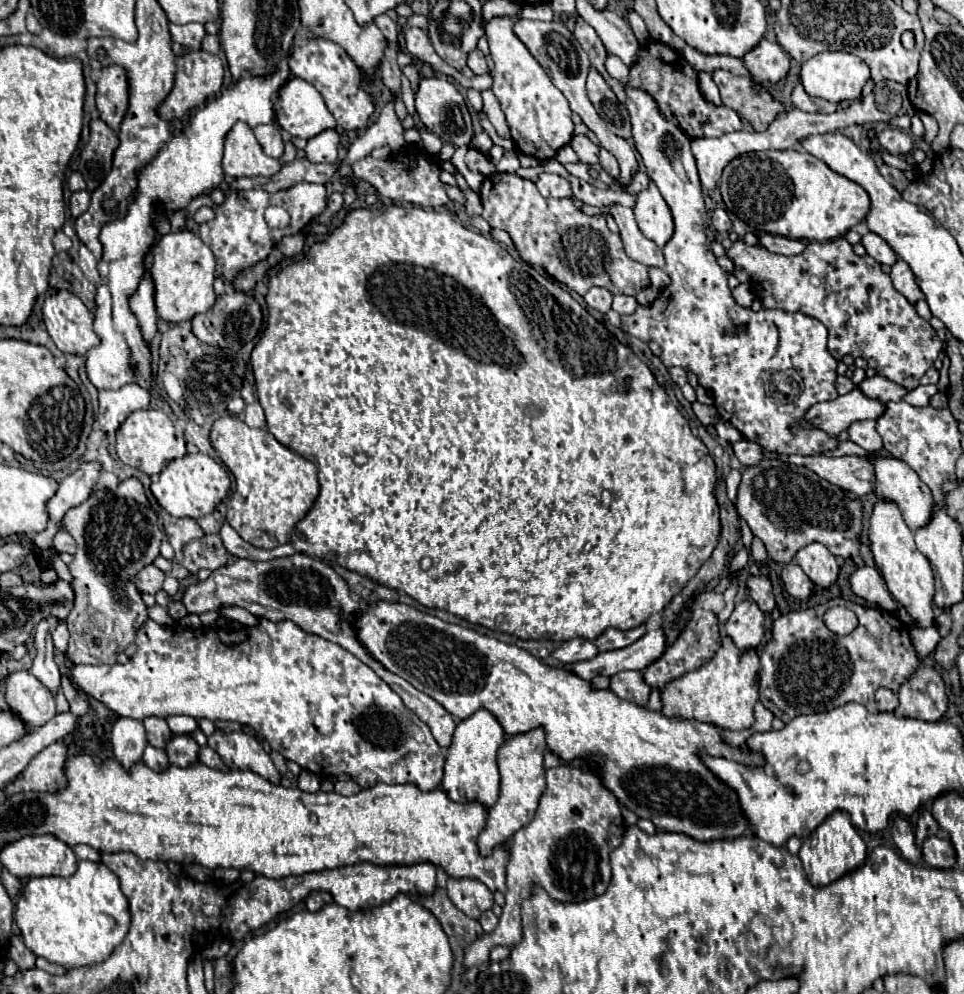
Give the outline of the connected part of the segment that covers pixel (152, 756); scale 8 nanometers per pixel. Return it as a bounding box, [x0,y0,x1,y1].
[142,744,170,770]

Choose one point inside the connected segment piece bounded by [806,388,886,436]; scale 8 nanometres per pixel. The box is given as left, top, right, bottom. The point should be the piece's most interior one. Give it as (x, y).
(836, 415)

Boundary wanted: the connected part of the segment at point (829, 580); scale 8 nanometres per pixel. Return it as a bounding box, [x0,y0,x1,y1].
[796,542,838,586]

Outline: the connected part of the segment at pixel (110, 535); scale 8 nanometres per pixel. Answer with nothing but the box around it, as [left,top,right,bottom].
[60,478,164,650]

